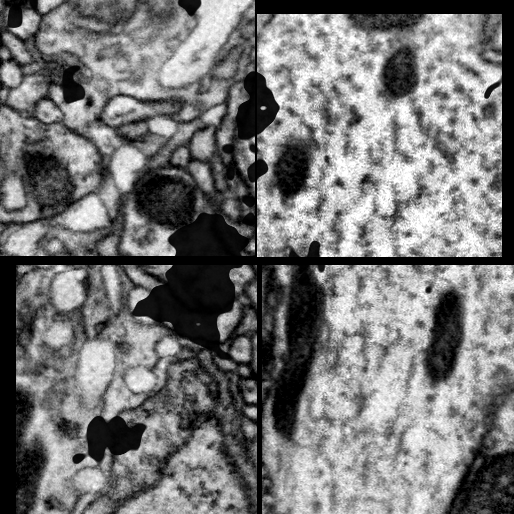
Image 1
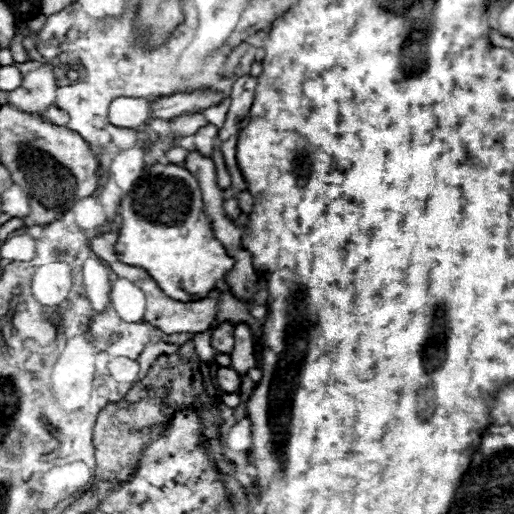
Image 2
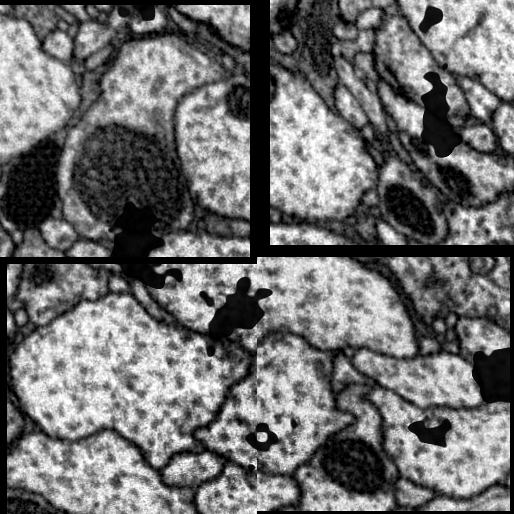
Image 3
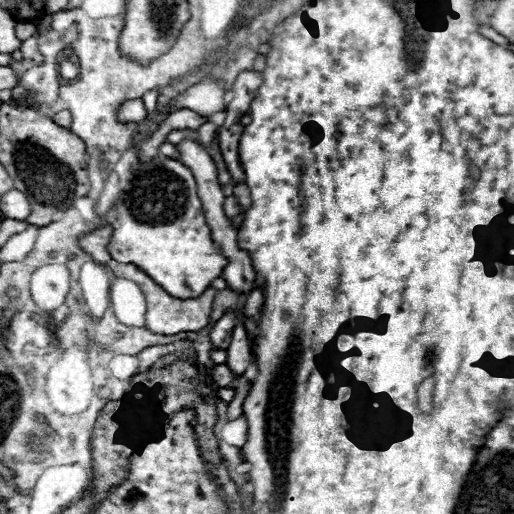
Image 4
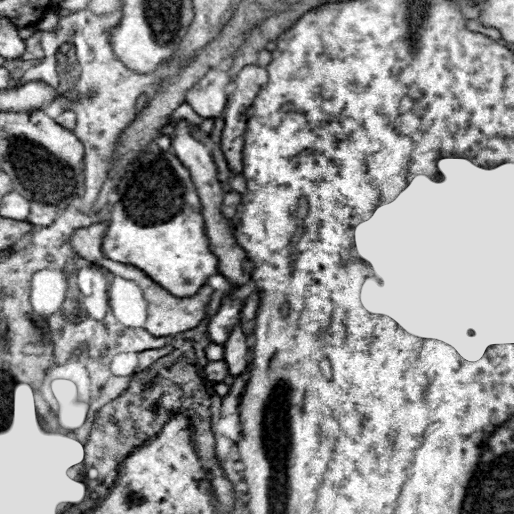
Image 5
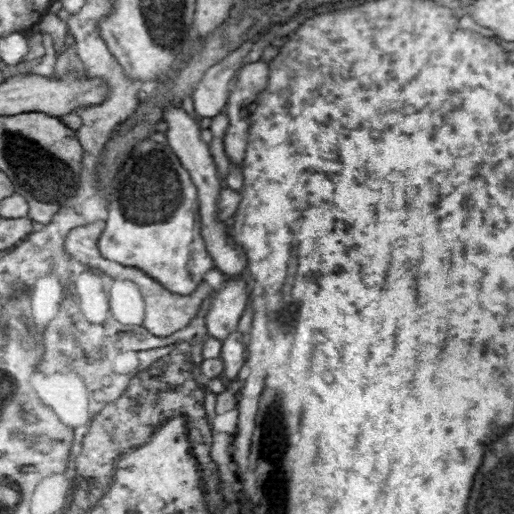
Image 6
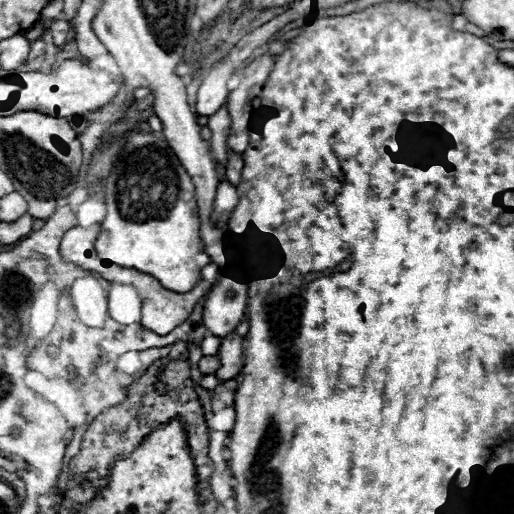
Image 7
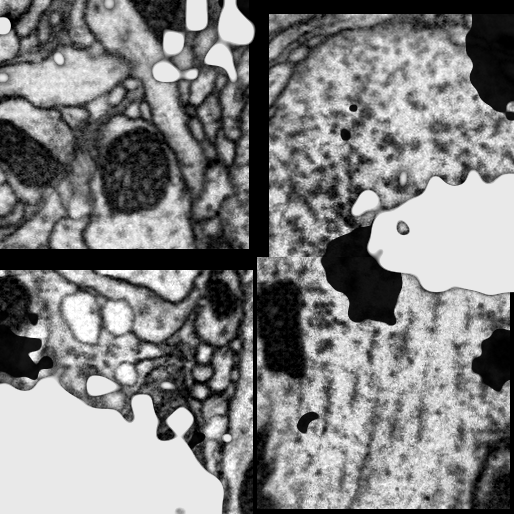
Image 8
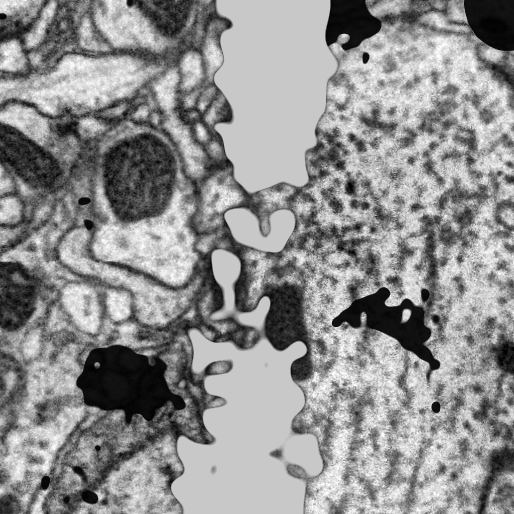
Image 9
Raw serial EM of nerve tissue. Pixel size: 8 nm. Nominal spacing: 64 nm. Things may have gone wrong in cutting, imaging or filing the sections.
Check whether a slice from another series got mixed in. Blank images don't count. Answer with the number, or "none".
3

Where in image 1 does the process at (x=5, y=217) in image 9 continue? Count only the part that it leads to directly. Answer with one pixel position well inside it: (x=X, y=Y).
(x=14, y=197)

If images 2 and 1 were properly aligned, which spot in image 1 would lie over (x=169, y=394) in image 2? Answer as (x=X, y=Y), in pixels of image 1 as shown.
(x=185, y=402)

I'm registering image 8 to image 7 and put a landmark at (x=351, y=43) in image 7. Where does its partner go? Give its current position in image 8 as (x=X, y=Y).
(x=363, y=57)

